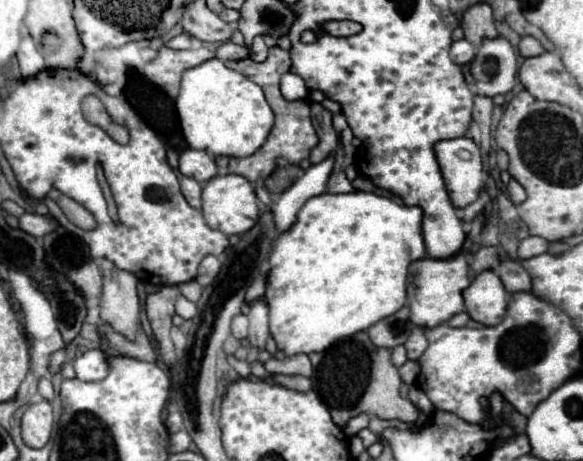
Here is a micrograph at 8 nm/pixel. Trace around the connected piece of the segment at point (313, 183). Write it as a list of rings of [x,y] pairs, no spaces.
[[[334,156],[326,158],[326,162],[318,162],[318,166],[310,166],[308,172],[298,178],[286,192],[282,192],[270,210],[274,210],[274,222],[278,232],[290,230],[294,226],[298,210],[312,198],[326,192],[326,182],[334,168]]]

